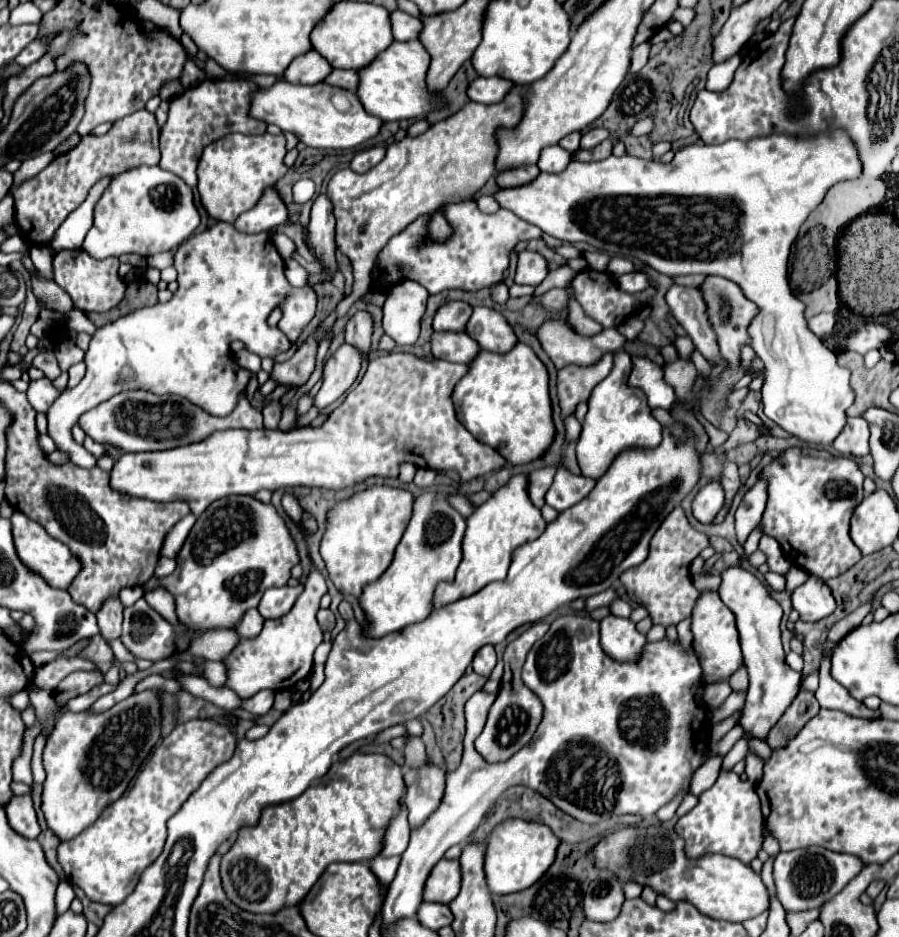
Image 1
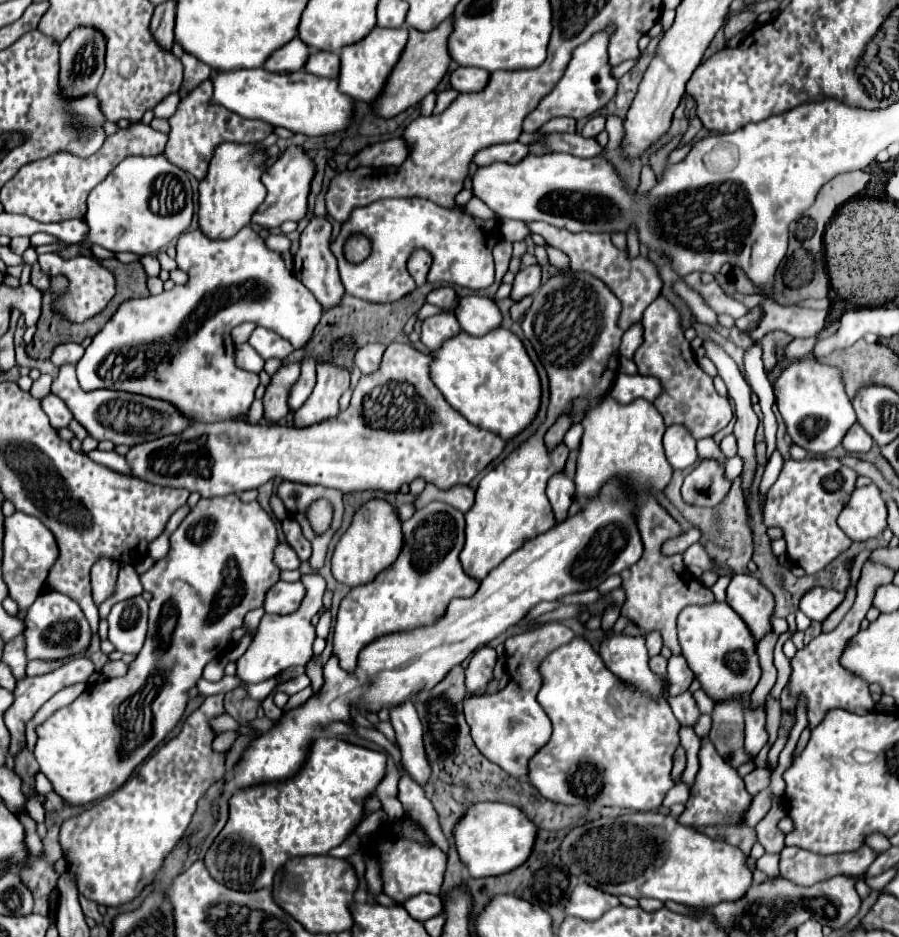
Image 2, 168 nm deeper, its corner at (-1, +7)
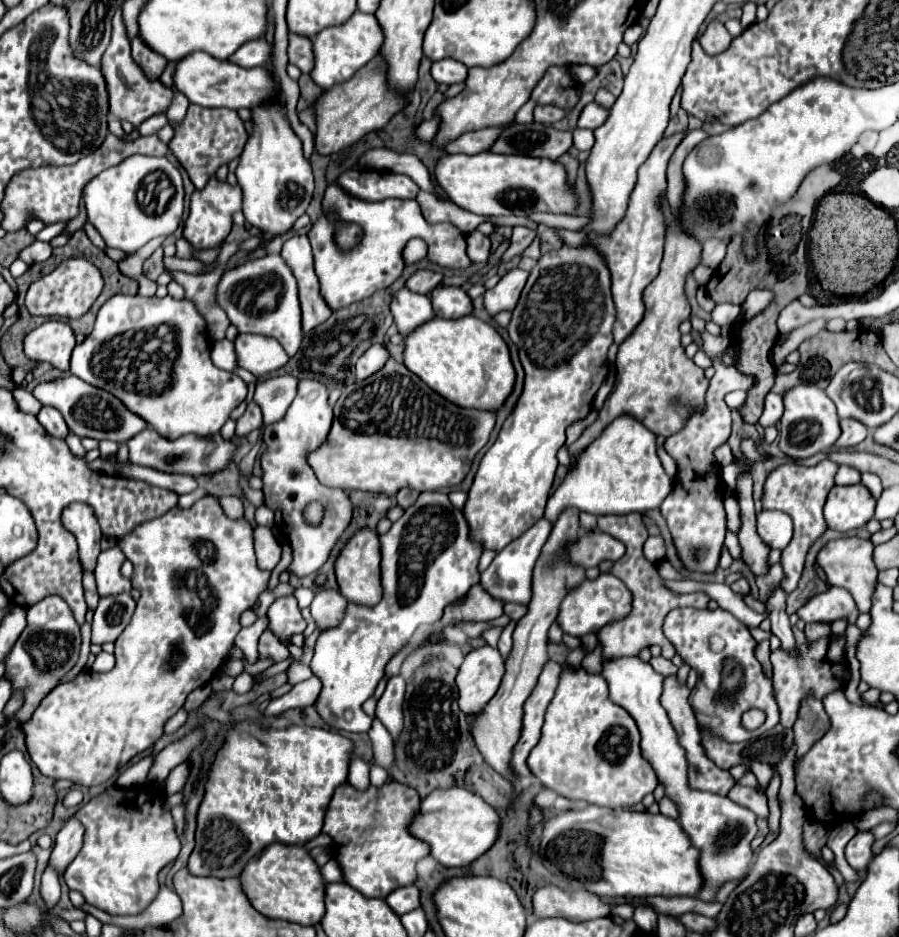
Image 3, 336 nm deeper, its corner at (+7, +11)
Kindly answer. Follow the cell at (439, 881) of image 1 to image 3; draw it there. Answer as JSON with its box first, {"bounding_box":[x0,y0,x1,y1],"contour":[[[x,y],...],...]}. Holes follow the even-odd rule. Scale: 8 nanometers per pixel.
{"bounding_box":[323,781,431,899],"contour":[[[397,781],[383,787],[371,785],[367,791],[357,791],[345,783],[335,791],[325,815],[323,833],[331,835],[339,847],[337,861],[343,869],[345,883],[365,897],[381,899],[399,887],[415,883],[415,865],[431,851],[425,841],[419,841],[409,831],[413,819],[419,815],[419,805],[417,791]]]}

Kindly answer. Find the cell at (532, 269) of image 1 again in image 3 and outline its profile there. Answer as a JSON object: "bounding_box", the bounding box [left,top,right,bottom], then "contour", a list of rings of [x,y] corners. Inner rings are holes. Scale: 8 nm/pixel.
{"bounding_box":[485,267,529,315],"contour":[[[519,267],[511,269],[507,275],[503,275],[501,281],[485,293],[485,309],[489,311],[489,315],[495,315],[503,309],[511,311],[517,305],[517,299],[525,287],[527,277],[529,277],[529,273]]]}

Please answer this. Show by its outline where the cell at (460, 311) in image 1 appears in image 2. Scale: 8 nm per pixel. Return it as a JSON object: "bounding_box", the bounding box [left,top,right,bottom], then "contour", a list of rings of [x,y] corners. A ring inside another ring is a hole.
{"bounding_box":[427,287,455,311],"contour":[[[451,287],[433,289],[433,291],[427,295],[427,303],[437,305],[437,307],[441,307],[443,311],[451,311],[453,305],[455,305],[455,291],[453,291]]]}

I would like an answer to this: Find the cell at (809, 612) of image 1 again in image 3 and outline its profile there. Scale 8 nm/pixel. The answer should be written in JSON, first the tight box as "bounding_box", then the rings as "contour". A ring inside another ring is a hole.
{"bounding_box":[797,587,859,623],"contour":[[[829,587],[823,593],[813,595],[799,611],[797,615],[805,623],[813,621],[835,621],[839,617],[849,617],[849,623],[855,623],[859,611],[855,607],[855,601],[851,593],[843,587]]]}

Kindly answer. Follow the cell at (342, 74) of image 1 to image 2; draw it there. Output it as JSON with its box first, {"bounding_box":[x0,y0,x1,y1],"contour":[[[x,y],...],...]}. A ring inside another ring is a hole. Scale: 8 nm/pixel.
{"bounding_box":[305,51,339,79],"contour":[[[325,51],[311,53],[309,61],[305,63],[305,71],[313,73],[317,77],[337,79],[337,75],[339,75],[339,55],[325,53]]]}

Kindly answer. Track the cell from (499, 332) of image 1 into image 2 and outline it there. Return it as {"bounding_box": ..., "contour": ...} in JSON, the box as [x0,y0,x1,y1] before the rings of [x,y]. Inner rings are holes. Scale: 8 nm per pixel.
{"bounding_box":[455,295,501,335],"contour":[[[467,295],[457,301],[455,317],[469,335],[485,335],[501,325],[501,313],[493,299],[481,295]]]}

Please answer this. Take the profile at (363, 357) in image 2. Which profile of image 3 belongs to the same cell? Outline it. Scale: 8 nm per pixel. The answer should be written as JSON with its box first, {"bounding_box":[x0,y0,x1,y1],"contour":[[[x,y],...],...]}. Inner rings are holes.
{"bounding_box":[357,343,389,379],"contour":[[[373,343],[357,361],[357,379],[365,379],[371,373],[375,373],[377,369],[381,369],[381,365],[385,365],[389,353],[383,345]]]}

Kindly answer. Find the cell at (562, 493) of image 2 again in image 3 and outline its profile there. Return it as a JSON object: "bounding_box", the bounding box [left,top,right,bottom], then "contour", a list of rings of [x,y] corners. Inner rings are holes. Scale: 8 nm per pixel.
{"bounding_box":[481,517,553,605],"contour":[[[543,517],[527,533],[523,533],[517,541],[509,543],[501,553],[497,553],[493,563],[489,565],[489,569],[485,569],[481,573],[481,583],[485,585],[485,589],[489,589],[489,593],[493,591],[495,597],[505,597],[505,601],[515,601],[515,603],[527,605],[533,597],[531,573],[533,573],[533,567],[535,567],[535,563],[541,555],[541,549],[545,545],[545,541],[551,535],[551,529],[553,529],[553,523]]]}

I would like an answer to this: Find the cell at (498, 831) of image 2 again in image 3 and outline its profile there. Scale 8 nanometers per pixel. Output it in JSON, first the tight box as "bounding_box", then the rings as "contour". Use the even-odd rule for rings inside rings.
{"bounding_box":[411,789,501,867],"contour":[[[437,789],[425,797],[419,809],[419,819],[413,821],[411,833],[417,839],[425,839],[431,847],[431,855],[445,867],[465,867],[487,853],[499,839],[501,817],[479,795],[467,789]]]}

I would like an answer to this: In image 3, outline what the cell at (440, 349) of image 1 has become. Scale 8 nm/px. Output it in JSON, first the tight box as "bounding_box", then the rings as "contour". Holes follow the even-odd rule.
{"bounding_box":[391,287,435,337],"contour":[[[405,287],[401,291],[397,291],[397,295],[393,297],[391,309],[393,309],[393,317],[395,317],[395,323],[397,323],[397,329],[399,329],[399,333],[403,337],[413,333],[423,323],[435,319],[435,311],[433,311],[431,299],[427,295],[413,293],[413,291],[405,289]]]}

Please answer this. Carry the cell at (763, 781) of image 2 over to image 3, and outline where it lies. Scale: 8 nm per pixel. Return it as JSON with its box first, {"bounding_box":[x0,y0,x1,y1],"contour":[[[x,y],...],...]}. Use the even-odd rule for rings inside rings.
{"bounding_box":[727,783,769,819],"contour":[[[737,783],[737,785],[729,791],[727,797],[733,799],[735,803],[739,803],[739,805],[745,805],[745,807],[753,809],[755,815],[761,817],[761,819],[767,819],[767,817],[769,817],[767,799],[765,799],[763,795],[759,795],[757,791],[753,791],[751,787],[745,787],[745,785],[739,785],[739,783]]]}

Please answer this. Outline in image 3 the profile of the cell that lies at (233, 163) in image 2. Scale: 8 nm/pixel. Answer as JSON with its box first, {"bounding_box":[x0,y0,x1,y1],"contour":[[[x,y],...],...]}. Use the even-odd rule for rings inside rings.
{"bounding_box":[183,175,243,249],"contour":[[[215,175],[209,179],[205,189],[195,189],[191,195],[189,217],[185,221],[183,235],[197,249],[211,249],[225,241],[233,225],[233,213],[241,211],[243,205],[243,189],[239,185],[231,185],[227,181],[219,181]]]}

